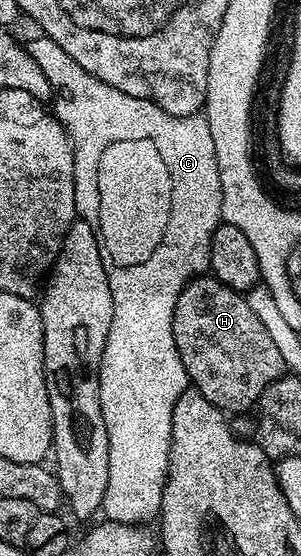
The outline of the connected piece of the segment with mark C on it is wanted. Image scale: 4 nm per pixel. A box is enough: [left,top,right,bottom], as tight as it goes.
[28,34,222,526]

